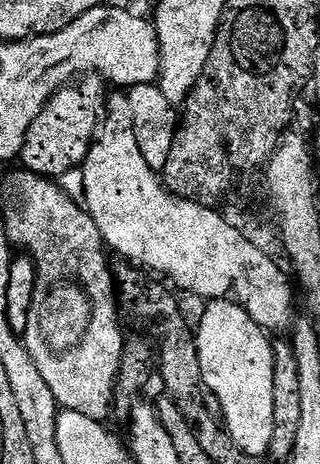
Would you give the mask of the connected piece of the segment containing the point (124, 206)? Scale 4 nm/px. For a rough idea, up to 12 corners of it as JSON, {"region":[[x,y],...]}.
{"region":[[106,98],[81,166],[104,246],[290,330],[296,290],[222,212],[170,193]]}

